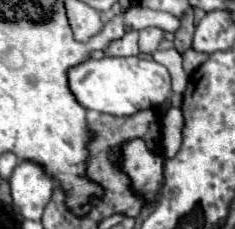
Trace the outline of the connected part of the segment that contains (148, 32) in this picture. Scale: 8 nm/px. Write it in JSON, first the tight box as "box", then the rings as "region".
{"box":[140,28,164,54],"region":[[[144,28],[140,30],[140,48],[142,48],[142,54],[152,54],[154,50],[158,50],[160,42],[164,40],[164,30],[162,28]]]}

